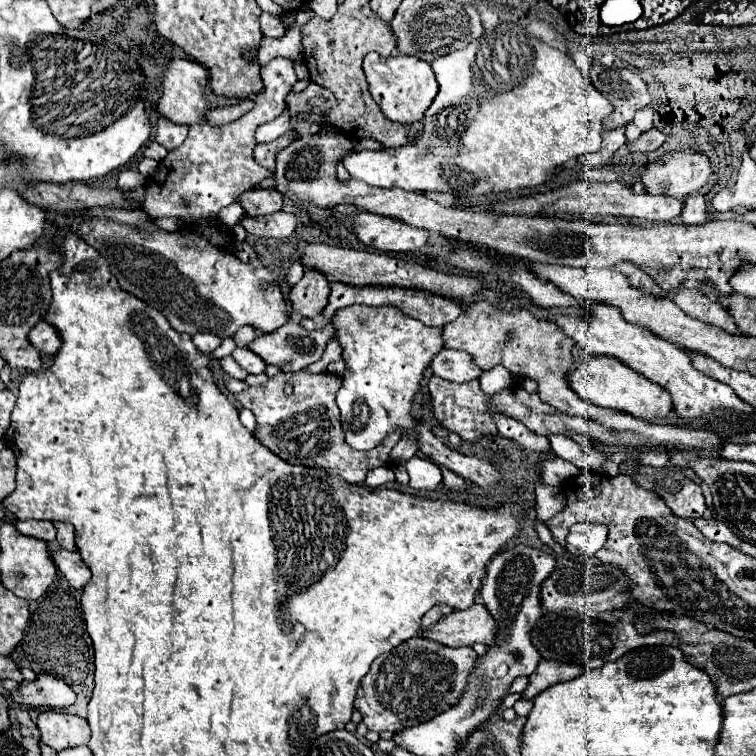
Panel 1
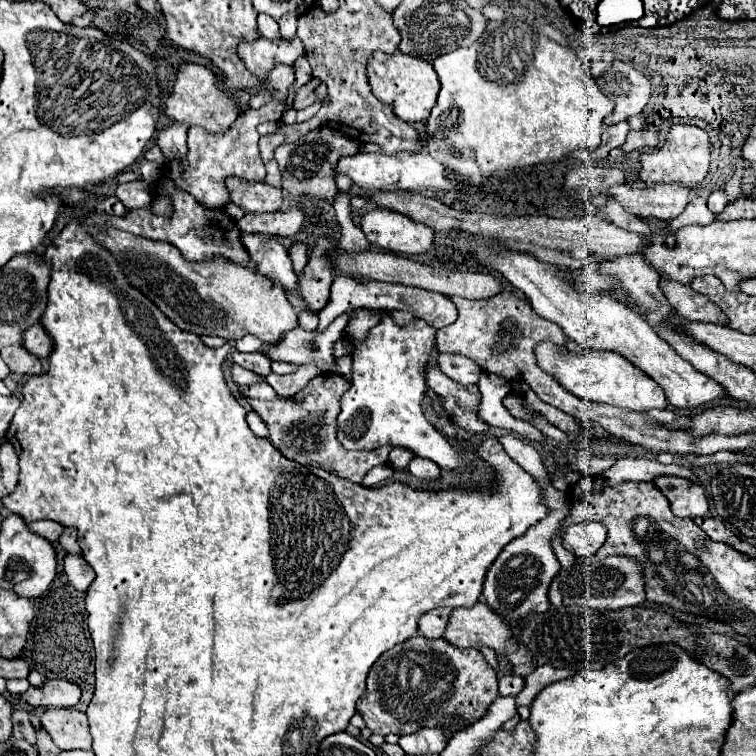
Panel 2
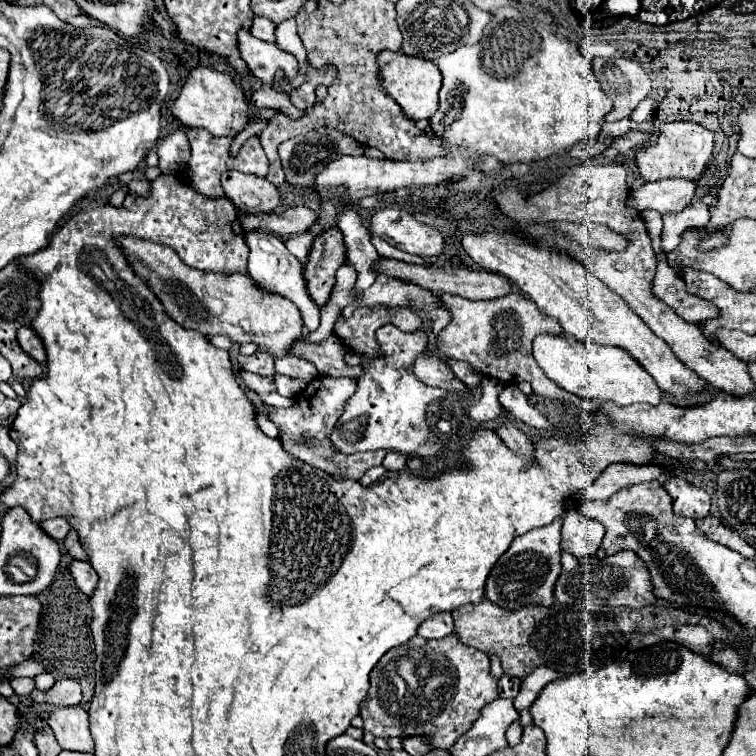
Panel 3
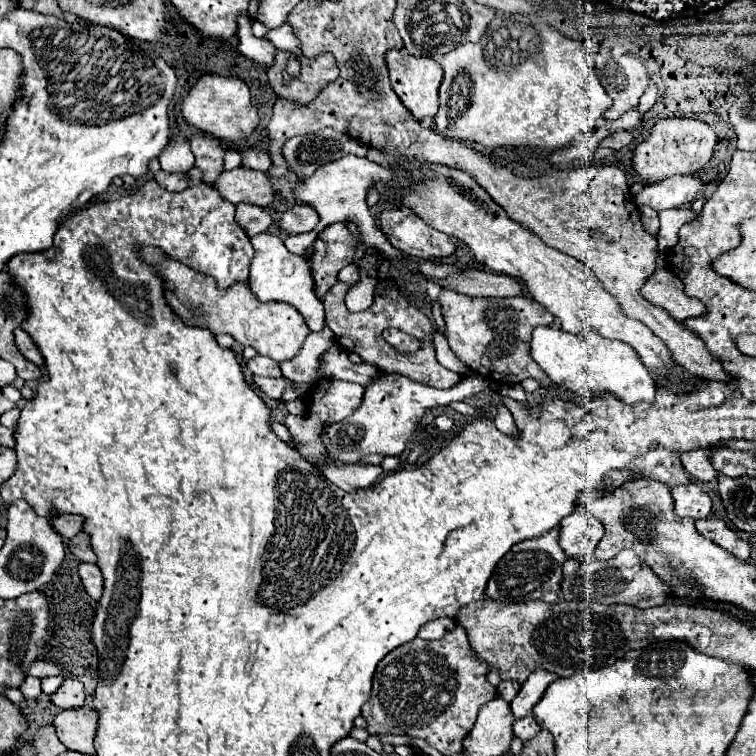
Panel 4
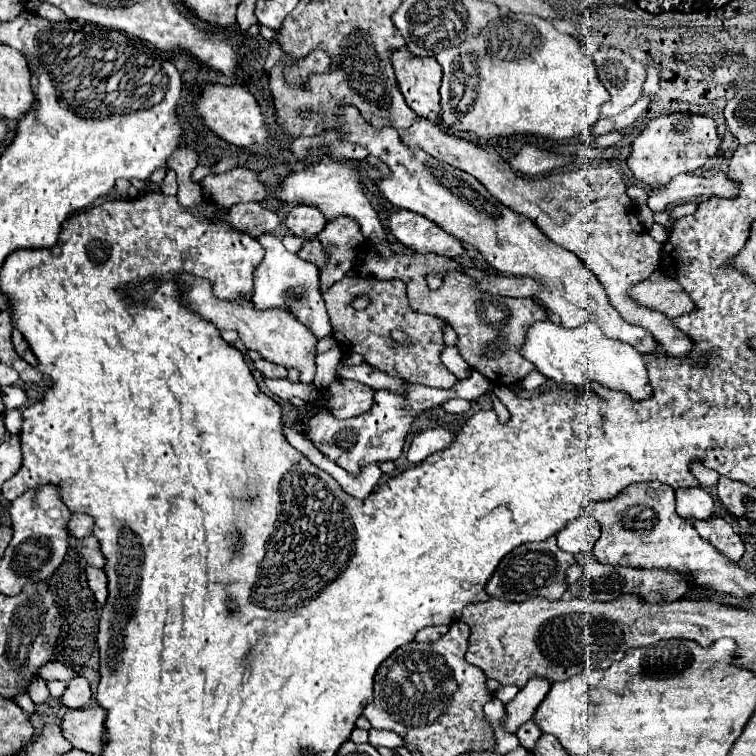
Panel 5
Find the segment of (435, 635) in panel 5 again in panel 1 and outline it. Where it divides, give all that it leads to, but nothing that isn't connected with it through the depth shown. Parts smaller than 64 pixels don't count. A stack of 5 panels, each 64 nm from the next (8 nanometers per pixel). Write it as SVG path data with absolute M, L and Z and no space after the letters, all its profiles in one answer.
M434 606L430 612L426 612L426 616L422 616L422 622L420 622L420 630L426 632L428 628L432 628L438 620L442 620L442 616L450 614L452 608L450 606Z

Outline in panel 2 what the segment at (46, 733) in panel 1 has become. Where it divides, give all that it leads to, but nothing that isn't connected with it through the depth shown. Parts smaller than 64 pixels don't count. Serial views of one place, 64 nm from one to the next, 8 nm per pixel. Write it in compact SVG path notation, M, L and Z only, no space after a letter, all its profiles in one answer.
M52 708L42 714L42 726L50 732L60 750L90 750L92 736L88 732L86 714L76 708Z

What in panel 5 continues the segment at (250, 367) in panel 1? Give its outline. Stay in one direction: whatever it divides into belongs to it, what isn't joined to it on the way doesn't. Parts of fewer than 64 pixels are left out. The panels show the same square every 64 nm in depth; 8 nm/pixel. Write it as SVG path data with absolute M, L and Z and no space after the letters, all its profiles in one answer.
M256 360L254 366L256 366L266 378L286 378L286 374L288 374L282 366L272 364L272 362L268 362L268 360Z

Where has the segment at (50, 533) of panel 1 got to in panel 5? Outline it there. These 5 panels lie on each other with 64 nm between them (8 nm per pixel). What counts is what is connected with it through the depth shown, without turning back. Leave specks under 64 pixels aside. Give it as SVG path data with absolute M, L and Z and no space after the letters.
M74 514L72 520L68 522L70 534L76 538L86 538L92 534L94 528L94 518L90 514Z

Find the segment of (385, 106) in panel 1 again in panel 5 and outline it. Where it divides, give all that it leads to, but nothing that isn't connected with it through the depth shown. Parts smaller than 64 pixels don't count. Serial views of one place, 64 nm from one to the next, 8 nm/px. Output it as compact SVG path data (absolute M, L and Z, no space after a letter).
M408 48L394 50L392 64L396 70L400 92L404 94L408 106L418 116L428 116L430 112L440 112L440 82L442 68L436 58L414 56Z

